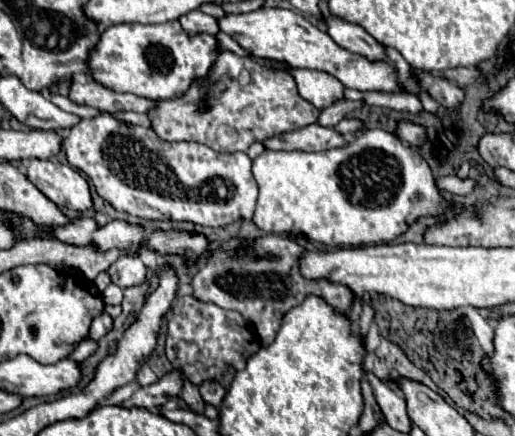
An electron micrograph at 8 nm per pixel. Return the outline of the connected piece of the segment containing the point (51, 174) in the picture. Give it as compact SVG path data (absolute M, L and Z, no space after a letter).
M30 159L28 179L58 207L78 213L94 209L88 181L70 165Z

